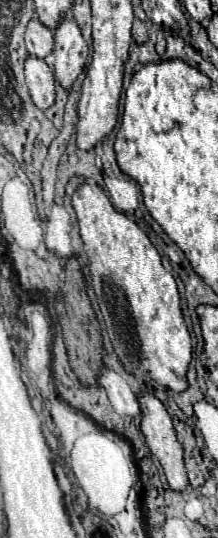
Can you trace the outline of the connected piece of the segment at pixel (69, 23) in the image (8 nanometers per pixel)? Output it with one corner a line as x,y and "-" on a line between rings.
64,17
60,27
54,31
54,75
58,83
70,91
78,75
84,71
88,59
88,45
80,35
80,27
72,17

